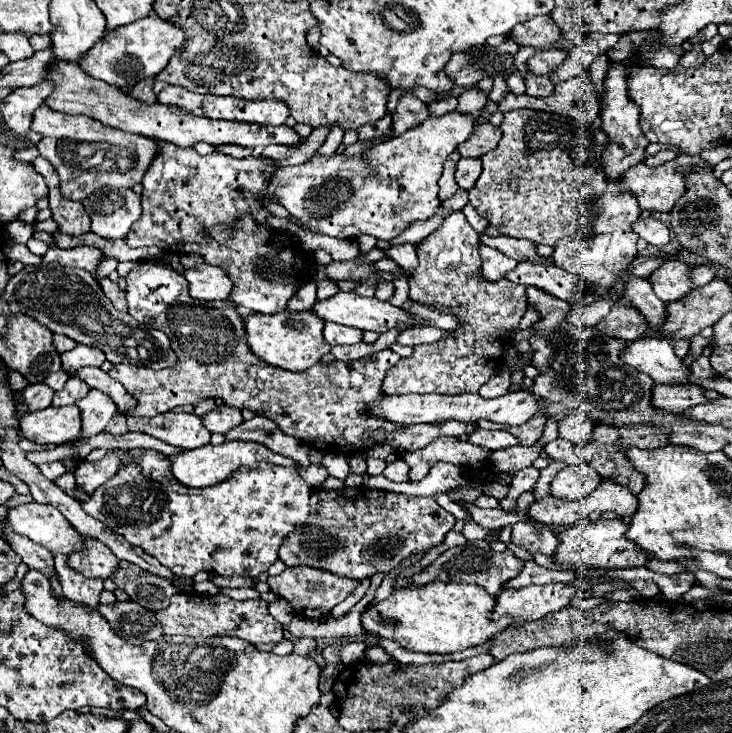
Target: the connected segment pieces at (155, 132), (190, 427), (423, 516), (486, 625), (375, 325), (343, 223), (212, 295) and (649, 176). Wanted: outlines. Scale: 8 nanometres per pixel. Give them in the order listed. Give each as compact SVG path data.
M52 60L48 66L48 76L46 80L54 82L54 92L46 98L46 106L58 112L68 112L68 114L82 114L94 120L100 120L106 126L120 128L124 132L134 132L140 136L172 142L182 148L190 148L196 142L206 142L212 146L218 144L240 144L240 146L268 146L268 144L284 144L292 146L300 142L300 136L288 128L286 124L282 126L260 126L260 124L248 124L248 122L228 122L228 120L210 120L210 118L196 118L194 114L176 108L176 106L164 106L160 102L146 106L138 100L134 100L130 94L96 80L80 66L66 64L62 60Z
M166 412L154 418L126 416L126 420L128 420L128 430L144 432L182 450L194 450L210 442L210 432L202 426L202 418L188 412L180 412L180 414Z
M366 486L340 488L340 490L312 490L310 494L310 516L306 526L292 530L278 550L278 558L288 566L310 566L318 570L328 570L338 576L348 576L354 580L372 578L382 572L398 568L406 558L416 552L426 552L432 546L444 542L446 534L452 530L456 518L446 512L434 496L410 496L398 492L382 492Z
M430 582L424 586L402 586L394 590L390 598L382 602L370 604L362 614L362 626L368 634L378 634L382 638L390 638L398 642L406 650L414 652L458 652L480 642L486 642L498 630L510 626L510 618L504 620L490 620L490 612L496 604L482 586L476 584L444 584L444 582Z
M338 292L328 300L316 300L310 308L324 322L352 326L358 330L388 332L396 324L408 324L412 318L402 308L376 298L364 298L354 292Z
M458 110L446 112L438 118L430 116L420 126L376 144L358 158L346 158L342 154L324 158L316 154L312 160L300 166L280 168L270 182L270 194L274 194L280 204L286 206L296 224L308 228L310 232L320 232L334 238L358 238L362 234L370 234L378 240L392 240L394 236L404 232L404 228L408 228L414 220L426 220L440 208L438 178L442 174L442 166L448 154L454 152L460 142L472 136L474 122L478 116L480 112Z
M198 264L196 268L184 270L184 278L188 280L190 296L196 300L224 300L232 290L230 278L218 266Z
M680 154L678 158L674 158L672 162L666 162L662 166L650 168L646 164L638 164L632 166L620 180L620 184L624 188L630 188L642 210L652 210L652 212L670 212L674 208L674 204L678 202L678 198L684 196L686 190L686 174L692 170L692 166L706 166L708 162L702 160L700 156L690 156L690 154Z

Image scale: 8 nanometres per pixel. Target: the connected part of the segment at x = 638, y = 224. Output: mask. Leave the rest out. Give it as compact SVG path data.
M638 218L632 228L640 238L644 238L648 244L654 244L654 246L664 246L670 240L668 226L654 218Z

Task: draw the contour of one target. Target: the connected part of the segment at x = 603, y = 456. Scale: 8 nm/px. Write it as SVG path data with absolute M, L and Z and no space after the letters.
M596 424L592 430L592 440L582 444L578 448L578 454L602 476L608 480L614 480L626 488L632 490L632 494L638 494L644 488L644 474L640 474L630 462L628 456L624 454L626 448L636 446L636 448L660 448L666 446L668 438L660 438L660 434L652 434L652 430L628 430L626 426L602 426Z

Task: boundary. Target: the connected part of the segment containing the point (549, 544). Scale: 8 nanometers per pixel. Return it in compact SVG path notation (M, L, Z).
M524 518L512 526L512 542L524 546L532 554L540 552L552 556L556 554L556 546L560 540L554 530L546 528L546 524L536 522L534 518Z

